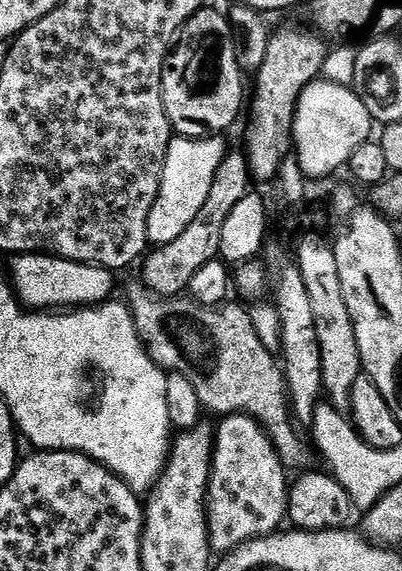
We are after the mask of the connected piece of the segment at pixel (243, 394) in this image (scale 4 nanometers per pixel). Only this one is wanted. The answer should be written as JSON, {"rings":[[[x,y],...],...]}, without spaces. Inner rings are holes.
{"rings":[[[144,286],[131,289],[129,297],[127,297],[127,303],[129,311],[133,313],[133,321],[137,327],[141,345],[145,348],[145,353],[161,367],[162,372],[166,374],[170,372],[183,374],[183,378],[187,378],[187,382],[191,382],[191,386],[195,386],[195,394],[199,394],[199,402],[206,413],[214,412],[217,418],[239,415],[250,416],[255,422],[259,422],[261,428],[271,438],[273,449],[279,454],[283,466],[290,473],[300,474],[302,472],[312,472],[318,467],[319,457],[312,443],[310,443],[306,437],[304,440],[304,438],[297,433],[299,428],[291,415],[291,409],[289,407],[289,387],[285,385],[285,373],[282,365],[279,363],[278,357],[274,355],[274,353],[269,352],[267,346],[263,346],[263,342],[259,342],[259,334],[255,334],[255,326],[249,317],[248,307],[243,306],[243,308],[240,308],[239,305],[233,304],[234,302],[226,302],[215,308],[207,308],[204,304],[199,304],[192,298],[166,298],[164,296],[156,296],[154,292],[149,291],[149,289]]]}

